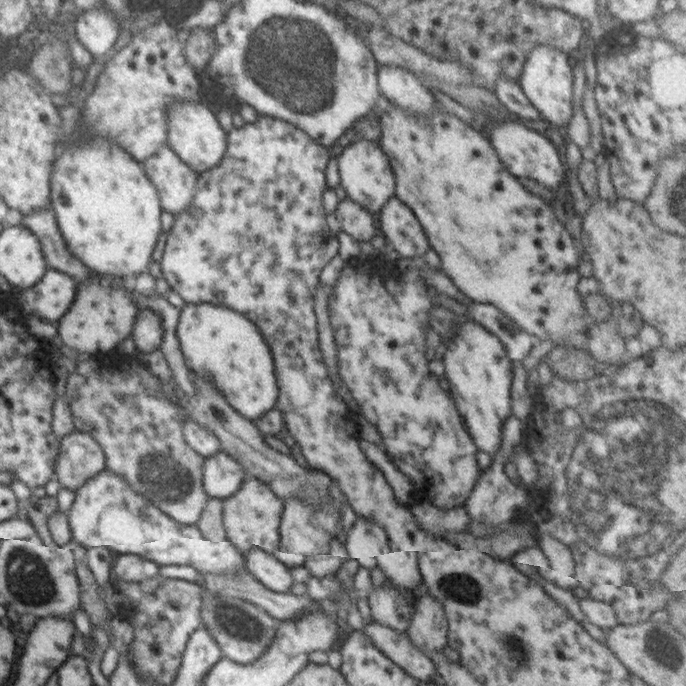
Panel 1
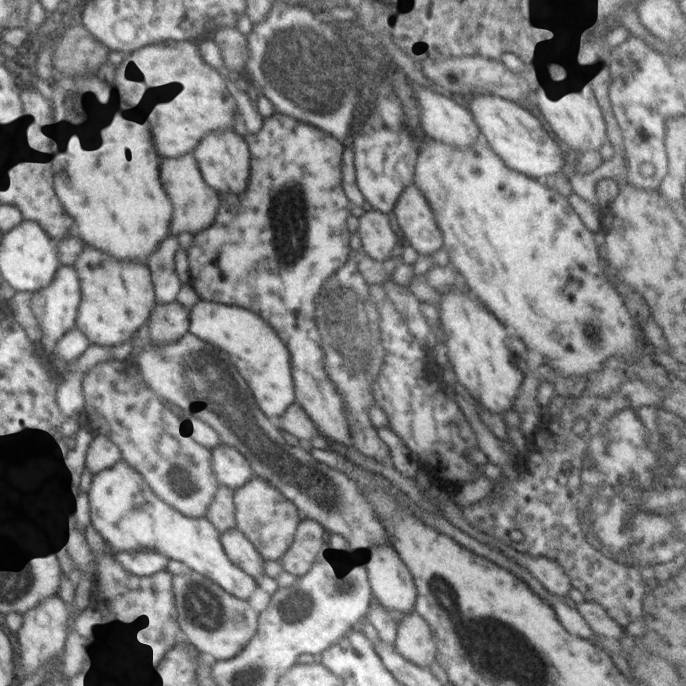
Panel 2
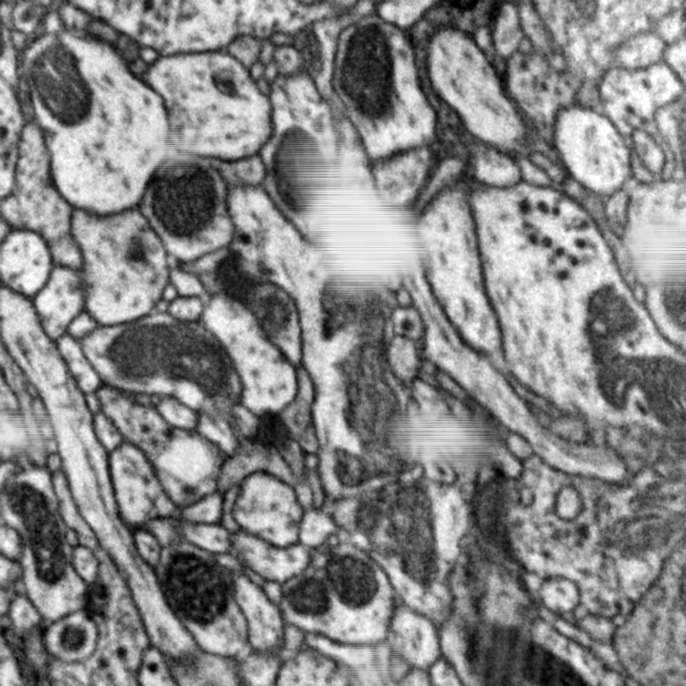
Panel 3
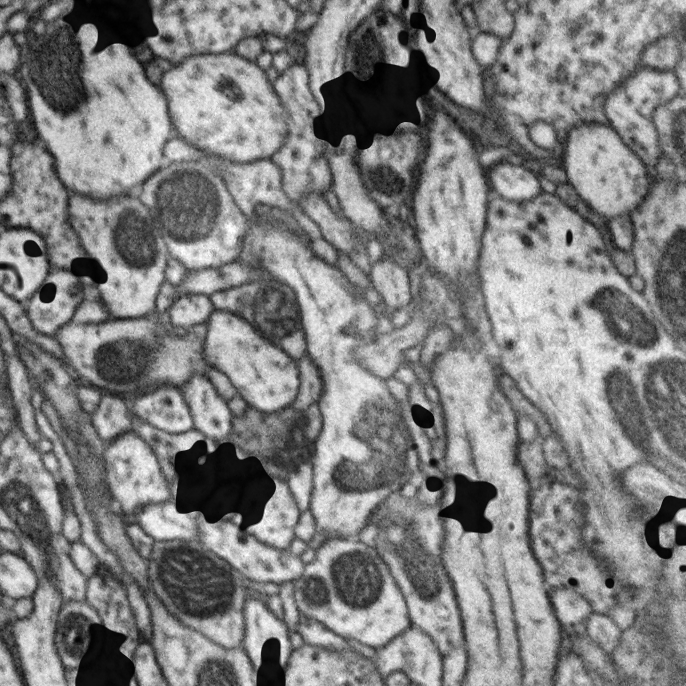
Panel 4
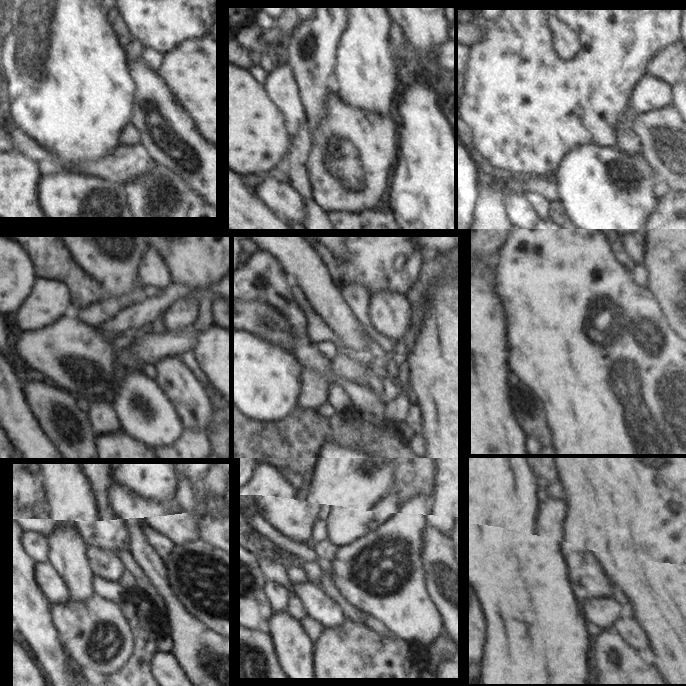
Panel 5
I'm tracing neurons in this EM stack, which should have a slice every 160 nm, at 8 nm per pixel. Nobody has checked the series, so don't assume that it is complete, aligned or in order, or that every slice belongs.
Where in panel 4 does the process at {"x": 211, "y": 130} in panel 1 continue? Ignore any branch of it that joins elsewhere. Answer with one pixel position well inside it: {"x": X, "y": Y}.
{"x": 365, "y": 452}

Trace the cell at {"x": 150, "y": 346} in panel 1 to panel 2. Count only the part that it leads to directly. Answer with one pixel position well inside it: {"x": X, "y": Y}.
{"x": 168, "y": 323}

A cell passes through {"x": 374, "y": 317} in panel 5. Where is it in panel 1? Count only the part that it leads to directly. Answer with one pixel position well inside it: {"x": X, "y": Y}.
{"x": 356, "y": 221}

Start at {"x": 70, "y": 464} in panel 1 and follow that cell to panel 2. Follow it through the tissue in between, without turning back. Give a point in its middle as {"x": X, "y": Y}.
{"x": 102, "y": 454}

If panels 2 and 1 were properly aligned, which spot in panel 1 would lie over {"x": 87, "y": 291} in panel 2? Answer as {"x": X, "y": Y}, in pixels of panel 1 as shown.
{"x": 74, "y": 290}

